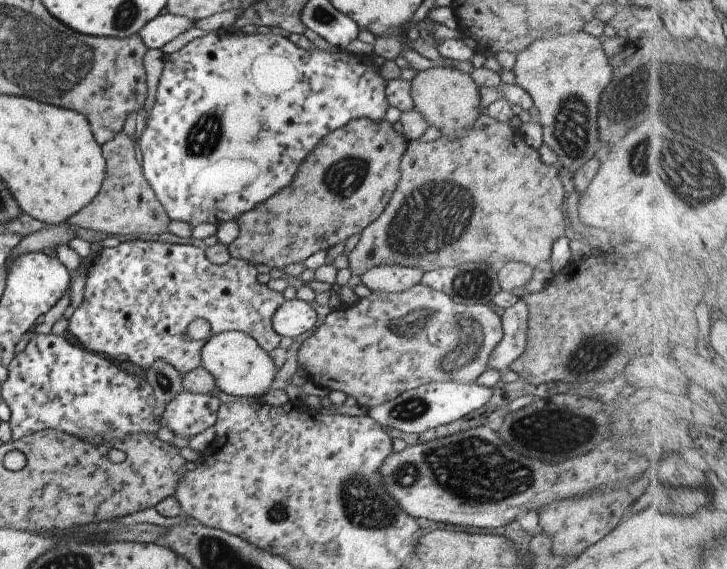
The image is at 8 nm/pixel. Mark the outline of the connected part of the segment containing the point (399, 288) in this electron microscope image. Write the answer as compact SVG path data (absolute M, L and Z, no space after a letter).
M398 265L375 266L367 270L359 280L374 293L401 293L420 283L422 271L415 267Z

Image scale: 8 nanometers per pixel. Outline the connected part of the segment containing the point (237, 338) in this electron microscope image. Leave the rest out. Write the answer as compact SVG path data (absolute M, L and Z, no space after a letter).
M224 331L211 335L200 351L200 366L213 378L215 387L233 399L260 398L277 372L267 352L247 334Z

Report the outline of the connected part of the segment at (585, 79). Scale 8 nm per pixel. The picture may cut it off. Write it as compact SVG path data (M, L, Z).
M581 30L551 39L538 39L515 56L513 76L537 109L535 122L541 128L543 143L557 155L562 172L571 175L594 152L598 132L596 118L600 94L611 80L608 58L601 49L602 38Z

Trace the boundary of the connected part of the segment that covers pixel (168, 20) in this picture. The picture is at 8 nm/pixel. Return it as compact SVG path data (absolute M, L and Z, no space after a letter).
M159 14L147 24L141 26L137 32L139 40L149 49L159 49L181 32L194 28L196 20L189 20L183 16L171 16L171 14Z

